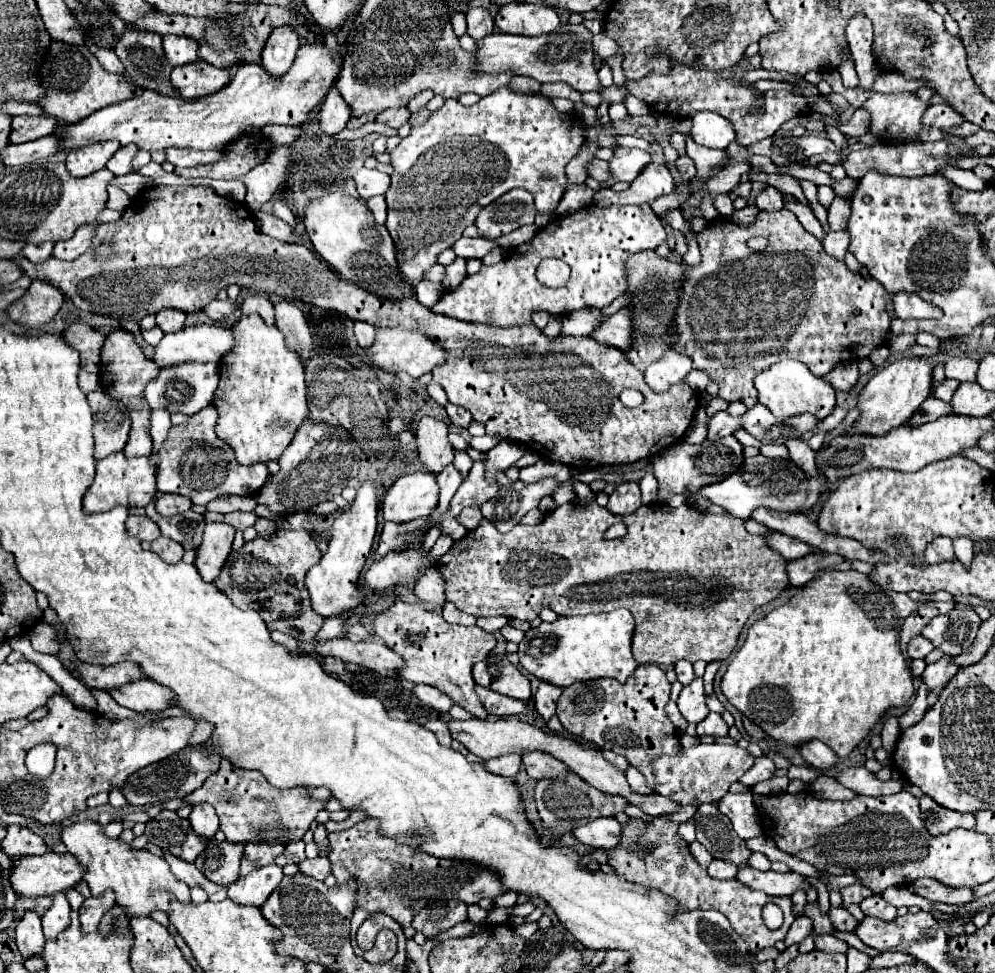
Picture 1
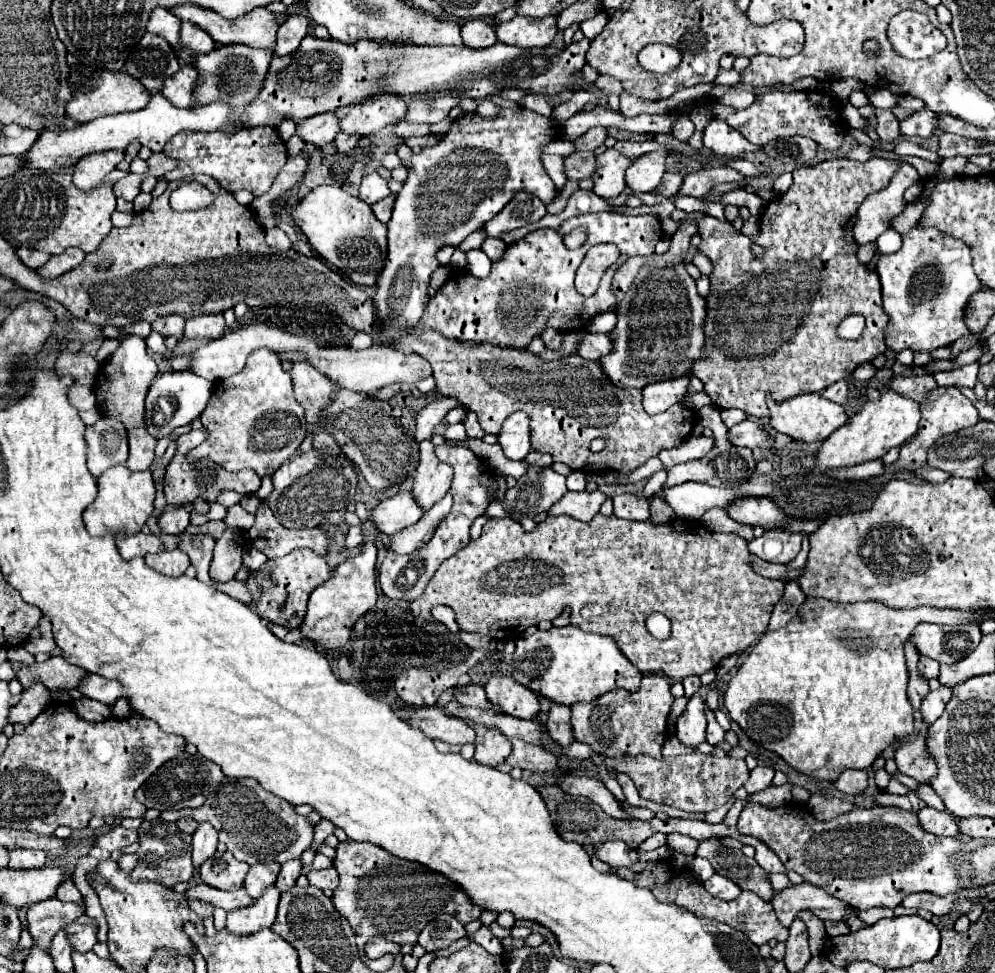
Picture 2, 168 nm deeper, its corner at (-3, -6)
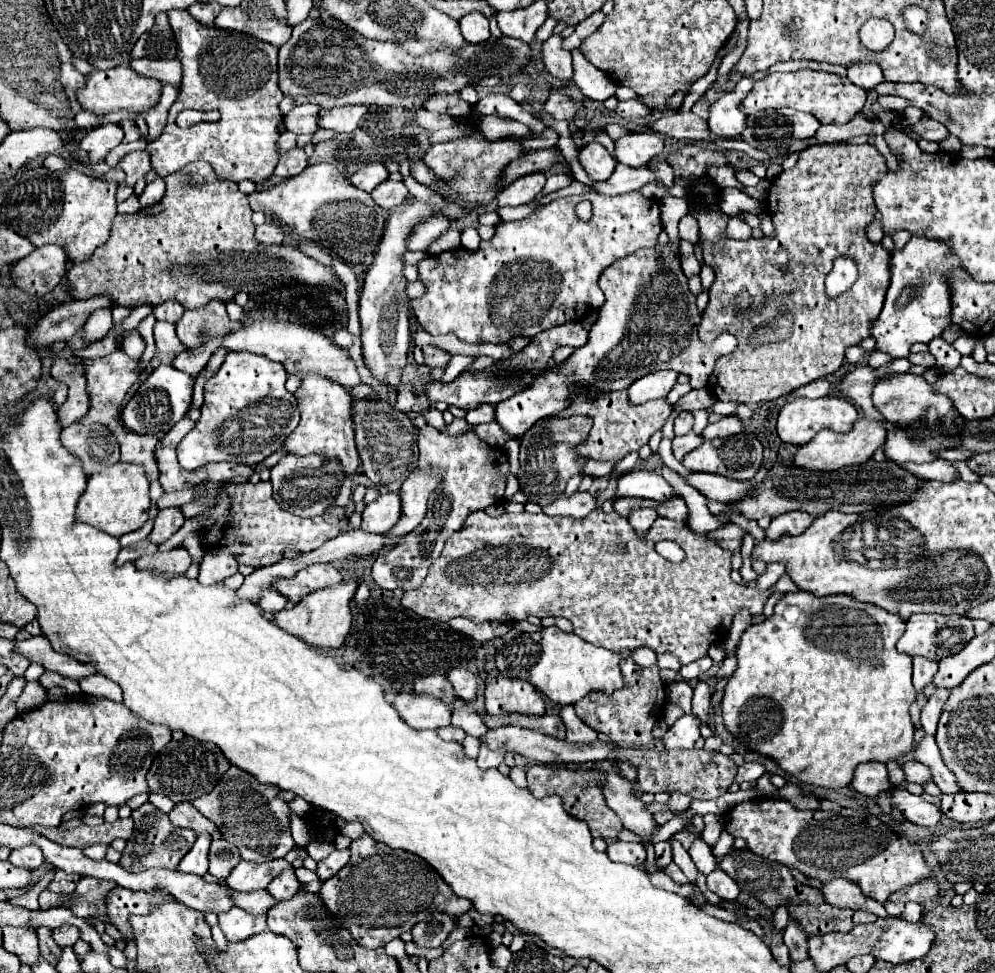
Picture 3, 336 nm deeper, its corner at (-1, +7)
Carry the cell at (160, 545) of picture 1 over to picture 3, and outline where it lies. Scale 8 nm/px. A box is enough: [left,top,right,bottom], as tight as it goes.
[136,546,192,574]

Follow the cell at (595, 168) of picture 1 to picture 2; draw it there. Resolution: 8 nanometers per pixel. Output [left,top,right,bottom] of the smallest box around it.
[564,151,596,179]

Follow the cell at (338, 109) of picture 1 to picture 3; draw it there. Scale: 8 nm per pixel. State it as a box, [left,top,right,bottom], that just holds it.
[284,104,320,134]

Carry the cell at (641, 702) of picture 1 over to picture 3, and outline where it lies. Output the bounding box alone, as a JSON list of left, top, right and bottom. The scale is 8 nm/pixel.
[574,660,666,748]

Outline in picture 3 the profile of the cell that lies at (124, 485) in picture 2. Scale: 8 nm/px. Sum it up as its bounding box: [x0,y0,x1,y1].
[76,462,150,538]

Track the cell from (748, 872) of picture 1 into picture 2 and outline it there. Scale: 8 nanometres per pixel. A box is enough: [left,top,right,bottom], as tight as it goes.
[772,883,856,927]

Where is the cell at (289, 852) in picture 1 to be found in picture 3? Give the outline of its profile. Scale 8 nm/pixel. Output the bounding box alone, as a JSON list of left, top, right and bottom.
[268,870,300,900]

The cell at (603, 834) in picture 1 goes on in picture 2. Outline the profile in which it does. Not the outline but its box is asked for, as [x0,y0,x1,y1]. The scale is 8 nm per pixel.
[594,841,638,869]

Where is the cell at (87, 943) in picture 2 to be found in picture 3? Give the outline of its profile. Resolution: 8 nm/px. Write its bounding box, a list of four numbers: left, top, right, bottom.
[52,924,80,946]

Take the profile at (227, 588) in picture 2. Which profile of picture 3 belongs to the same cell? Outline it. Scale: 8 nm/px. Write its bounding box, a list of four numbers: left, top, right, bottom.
[258,590,286,614]

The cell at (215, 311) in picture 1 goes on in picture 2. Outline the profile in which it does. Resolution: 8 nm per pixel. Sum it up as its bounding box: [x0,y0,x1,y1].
[184,315,226,341]

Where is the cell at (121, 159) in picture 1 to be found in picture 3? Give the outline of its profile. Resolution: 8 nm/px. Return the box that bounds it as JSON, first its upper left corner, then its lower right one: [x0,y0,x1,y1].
[120,120,140,144]

